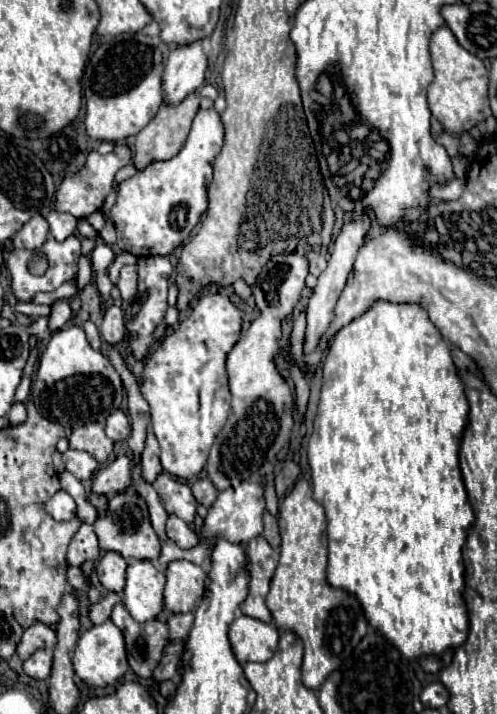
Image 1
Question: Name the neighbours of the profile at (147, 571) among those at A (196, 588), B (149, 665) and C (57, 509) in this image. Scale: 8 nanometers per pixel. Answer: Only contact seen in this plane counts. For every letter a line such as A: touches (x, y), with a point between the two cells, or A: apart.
A: touches (163, 590)
B: touches (133, 617)
C: apart

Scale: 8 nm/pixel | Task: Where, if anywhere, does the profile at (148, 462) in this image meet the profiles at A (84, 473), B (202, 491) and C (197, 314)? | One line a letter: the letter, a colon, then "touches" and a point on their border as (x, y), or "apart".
A: apart
B: apart
C: touches (159, 446)

